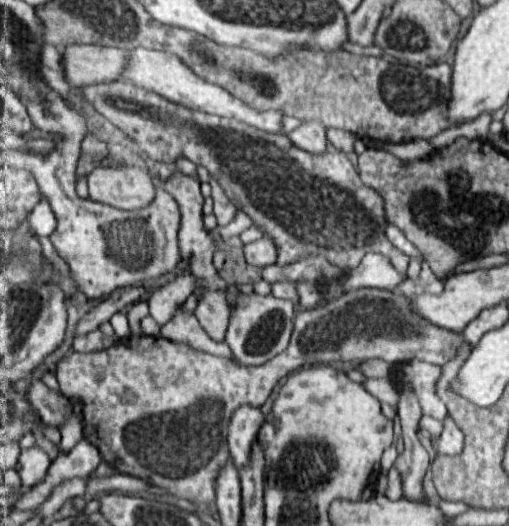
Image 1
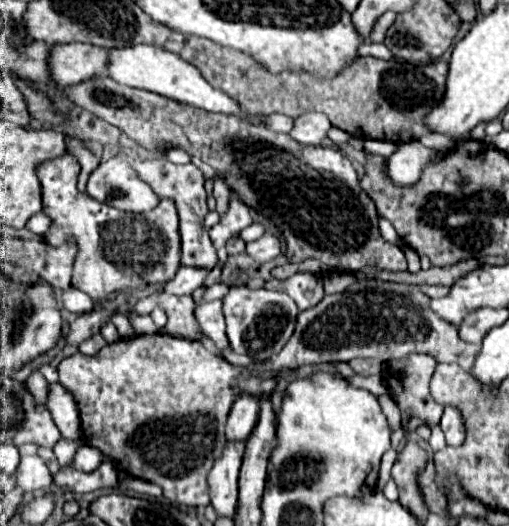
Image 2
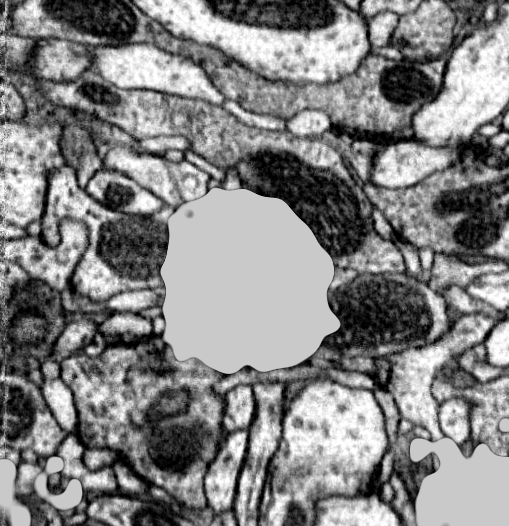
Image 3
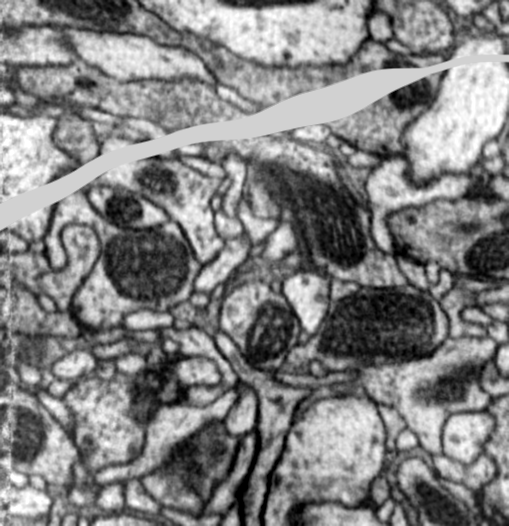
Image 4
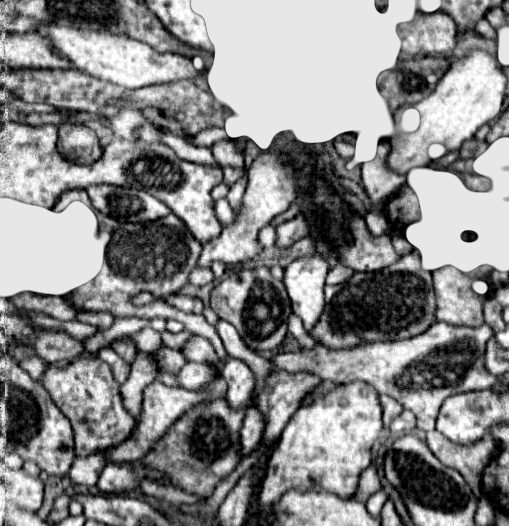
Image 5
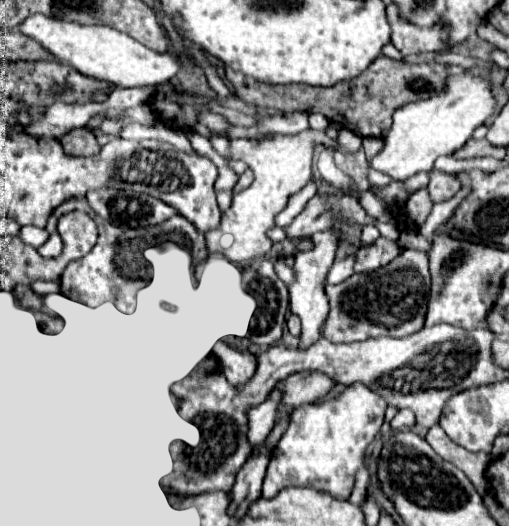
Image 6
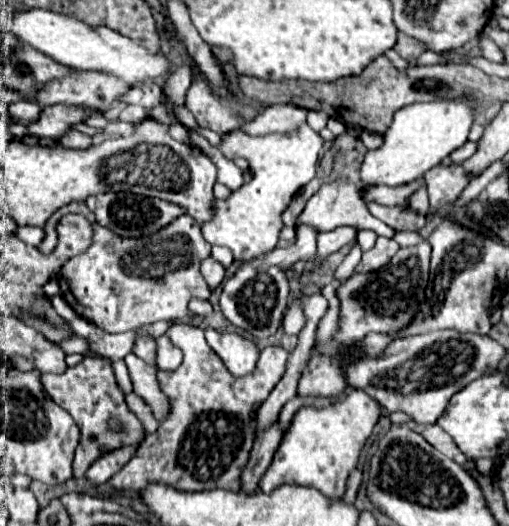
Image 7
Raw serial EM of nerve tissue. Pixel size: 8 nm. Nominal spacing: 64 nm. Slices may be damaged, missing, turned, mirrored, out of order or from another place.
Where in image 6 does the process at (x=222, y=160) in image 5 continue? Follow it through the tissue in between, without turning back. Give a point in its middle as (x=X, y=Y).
(x=223, y=145)

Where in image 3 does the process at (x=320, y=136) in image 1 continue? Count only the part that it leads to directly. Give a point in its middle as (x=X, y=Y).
(x=305, y=125)

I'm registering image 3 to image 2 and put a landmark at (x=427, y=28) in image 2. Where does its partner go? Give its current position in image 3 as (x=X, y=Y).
(x=427, y=28)

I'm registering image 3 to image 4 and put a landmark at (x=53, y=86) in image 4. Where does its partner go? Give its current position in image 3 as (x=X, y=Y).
(x=56, y=95)

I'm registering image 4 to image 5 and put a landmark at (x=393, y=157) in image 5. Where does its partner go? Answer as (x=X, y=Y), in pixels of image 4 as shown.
(x=398, y=175)

